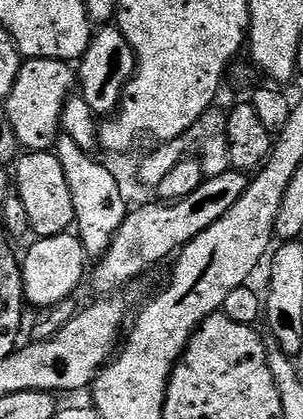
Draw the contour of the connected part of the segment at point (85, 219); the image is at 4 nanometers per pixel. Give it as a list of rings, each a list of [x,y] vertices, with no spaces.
[[[65,136],[59,137],[56,153],[72,192],[76,233],[84,244],[87,259],[97,260],[108,252],[116,232],[120,232],[120,224],[124,224],[128,213],[126,201],[120,196],[120,188],[112,172],[108,172],[105,161],[98,159],[97,162],[94,154],[85,154],[75,141]]]

